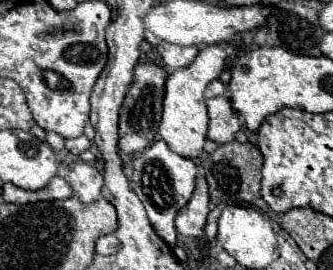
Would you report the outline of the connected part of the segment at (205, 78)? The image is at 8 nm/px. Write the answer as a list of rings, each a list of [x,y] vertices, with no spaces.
[[[220,43],[220,45],[206,45],[200,49],[198,57],[194,63],[188,67],[182,67],[174,71],[166,79],[166,95],[164,95],[164,111],[162,111],[162,121],[158,127],[160,137],[168,143],[168,147],[186,157],[186,159],[198,159],[204,153],[204,143],[206,143],[206,131],[208,131],[208,111],[206,111],[206,99],[204,99],[204,89],[206,85],[220,77],[222,67],[226,57],[232,53],[230,43]]]

